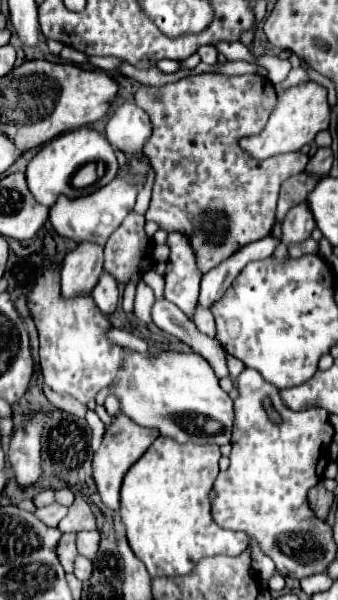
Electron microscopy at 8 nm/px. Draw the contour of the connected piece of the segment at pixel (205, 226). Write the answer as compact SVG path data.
M190 74L162 88L142 86L136 92L136 104L146 110L152 120L152 138L148 140L146 156L156 172L156 180L152 186L152 202L146 212L146 222L156 222L158 228L168 234L184 234L190 240L200 274L210 272L236 254L242 246L266 238L272 232L280 184L286 178L300 174L308 164L308 156L302 152L288 152L256 162L254 158L248 158L248 154L242 154L238 140L258 134L274 110L276 92L268 78L260 74Z

